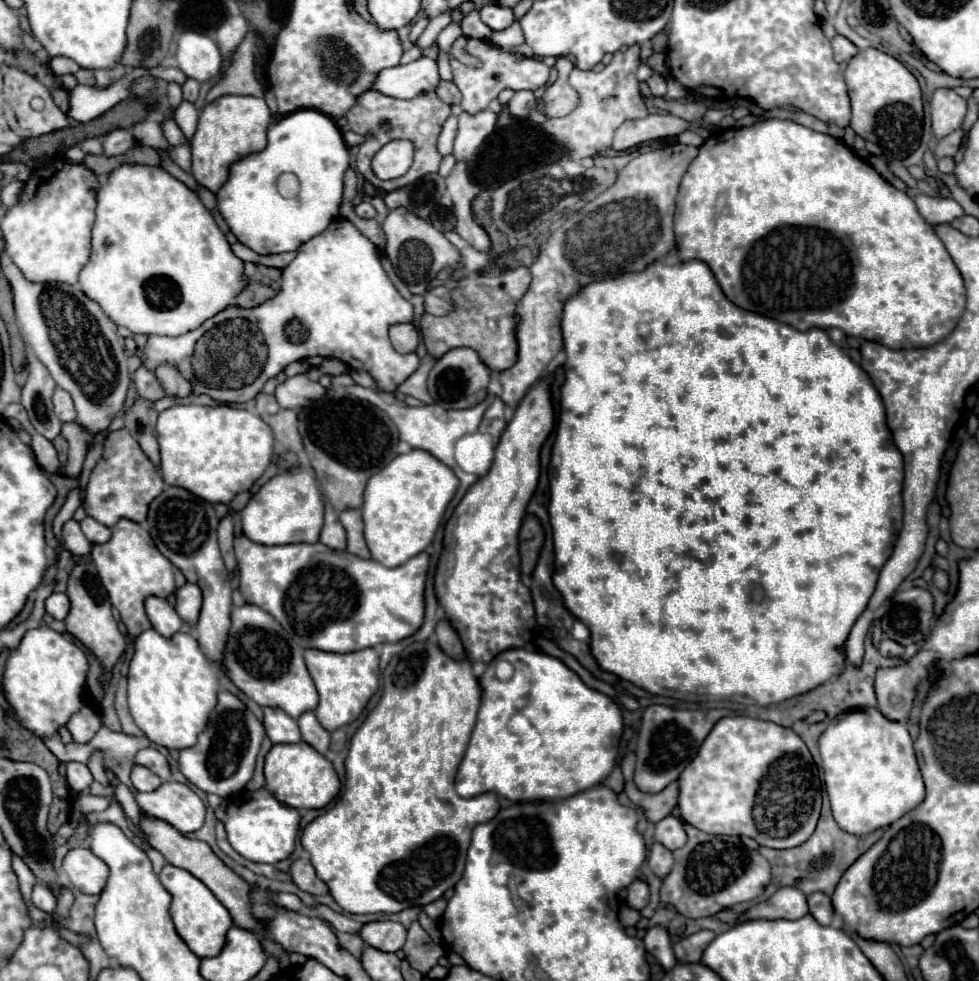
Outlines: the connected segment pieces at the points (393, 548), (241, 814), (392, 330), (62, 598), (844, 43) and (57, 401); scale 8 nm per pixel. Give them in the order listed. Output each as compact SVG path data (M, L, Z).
M427 451L397 455L389 465L375 473L367 481L365 503L361 507L371 557L385 567L397 567L425 551L435 537L457 485L453 471L449 471L449 467L445 467L439 459L433 459Z
M259 789L253 793L245 791L231 799L225 817L225 829L231 847L245 859L255 863L279 863L287 859L295 849L299 821L301 815L297 809L277 801L267 789Z
M397 323L389 327L389 339L397 353L413 353L419 345L419 331L413 323Z
M51 593L45 601L45 609L53 619L63 621L69 613L69 597L65 593Z
M843 35L833 37L833 53L835 53L835 61L849 61L853 55L859 53L859 49Z
M55 389L53 405L55 405L55 415L57 415L61 421L75 421L75 419L77 419L73 399L71 399L71 395L69 395L65 389Z

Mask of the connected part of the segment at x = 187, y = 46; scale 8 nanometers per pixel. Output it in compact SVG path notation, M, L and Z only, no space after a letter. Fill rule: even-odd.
M183 31L177 41L177 67L199 83L213 79L221 69L221 53L217 43L197 31Z

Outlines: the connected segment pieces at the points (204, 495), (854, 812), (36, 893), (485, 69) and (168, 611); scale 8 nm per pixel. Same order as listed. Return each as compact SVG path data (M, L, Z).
M173 405L159 413L157 439L161 447L161 477L165 483L183 487L209 503L229 503L237 493L249 491L263 475L273 459L271 427L251 411L235 407L203 407L203 405Z
M857 709L837 715L819 737L819 751L823 761L825 789L831 801L833 817L841 829L853 835L865 835L879 827L889 827L901 815L917 807L925 799L925 785L917 767L913 739L901 721L891 721L879 709Z
M35 883L31 901L33 901L33 905L35 905L37 909L47 911L47 913L53 913L53 911L55 911L55 905L57 905L57 899L55 899L55 895L51 893L51 889L47 889L47 887L41 885L41 883Z
M469 39L467 43L467 51L475 57L479 57L483 61L483 65L479 69L471 69L465 67L463 63L459 63L457 59L451 59L451 69L453 69L453 83L459 87L463 101L461 107L463 111L475 115L477 111L487 109L487 105L503 91L503 89L537 89L541 85L545 85L551 77L551 67L547 67L543 61L533 61L529 57L523 57L519 53L507 53L499 47L493 47L489 41L479 41L479 39Z
M149 597L145 601L145 611L147 611L147 617L149 617L153 629L163 637L169 639L181 629L181 623L183 623L181 617L165 599Z

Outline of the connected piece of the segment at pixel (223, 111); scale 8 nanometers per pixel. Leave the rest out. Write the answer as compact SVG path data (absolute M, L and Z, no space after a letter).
M225 95L205 105L199 117L197 133L191 139L193 155L193 177L213 193L229 179L229 169L237 159L253 155L265 149L267 127L271 125L271 111L263 97L239 97Z

